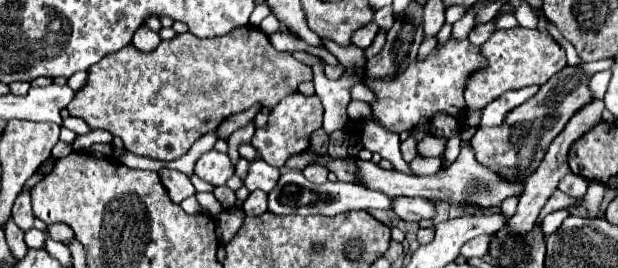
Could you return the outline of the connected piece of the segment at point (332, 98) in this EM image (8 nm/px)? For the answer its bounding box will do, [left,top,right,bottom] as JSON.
[312,65,363,134]

